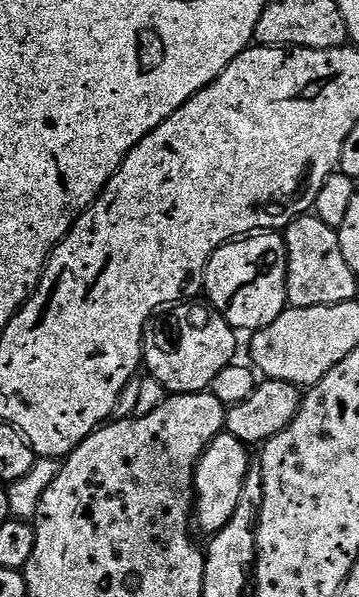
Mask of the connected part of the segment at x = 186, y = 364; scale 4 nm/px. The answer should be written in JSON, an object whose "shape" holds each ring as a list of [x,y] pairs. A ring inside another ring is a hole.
{"shape":[[[198,303],[175,304],[157,319],[151,319],[142,336],[142,360],[145,372],[150,372],[167,389],[165,392],[170,395],[207,392],[210,384],[216,379],[216,375],[220,375],[220,371],[224,371],[224,367],[228,367],[235,360],[234,352],[238,349],[239,334],[236,330],[209,304],[194,304]]]}

